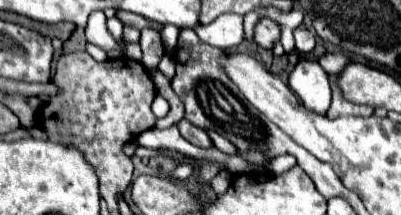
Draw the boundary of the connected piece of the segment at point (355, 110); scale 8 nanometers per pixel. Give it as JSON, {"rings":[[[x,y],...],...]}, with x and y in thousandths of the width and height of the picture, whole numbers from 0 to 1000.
{"rings":[[[823,344],[823,400],[828,400],[828,484],[823,512],[813,521],[818,549],[843,549],[843,540],[928,540],[933,530],[933,493],[903,493],[903,484],[883,484],[868,474],[853,447],[853,419],[843,400],[843,344]]]}

